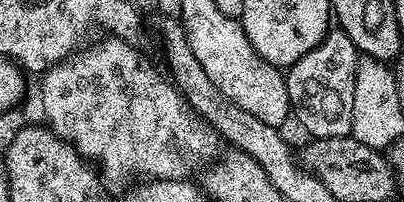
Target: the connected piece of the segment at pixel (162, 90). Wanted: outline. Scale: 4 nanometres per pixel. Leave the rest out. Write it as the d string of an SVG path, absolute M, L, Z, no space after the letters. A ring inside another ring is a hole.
M112 35L106 36L104 39L106 41L102 45L97 45L94 49L87 49L88 47L82 48L80 51L66 57L65 60L60 61L58 65L52 65L50 69L45 70L43 76L40 78L40 81L42 80L41 109L45 112L45 117L49 120L46 121L48 128L52 129L54 135L72 143L82 157L92 159L94 162L105 161L105 173L103 172L103 177L110 186L112 186L111 184L121 185L124 181L131 180L136 173L141 176L141 179L185 179L190 176L189 168L200 157L209 157L208 159L216 158L218 156L217 144L222 144L223 141L221 134L217 133L204 118L198 116L195 110L187 104L184 95L181 94L181 90L173 84L172 80L166 79L164 76L161 78L153 70L152 63L147 58L140 57L133 50L134 46L130 42L123 41L120 37Z

